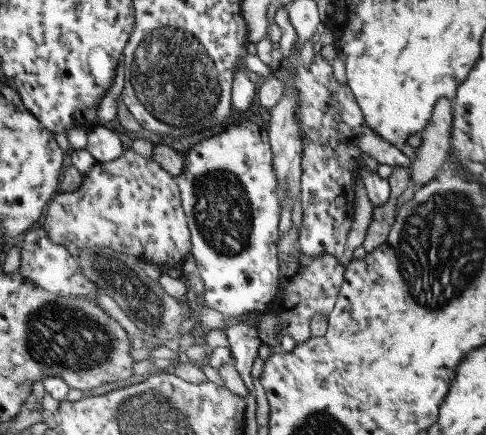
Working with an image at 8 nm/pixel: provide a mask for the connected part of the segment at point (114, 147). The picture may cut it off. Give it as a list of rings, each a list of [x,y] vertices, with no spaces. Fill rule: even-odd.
[[[99,124],[89,128],[87,137],[85,149],[97,162],[108,162],[118,158],[122,154],[126,141]]]

